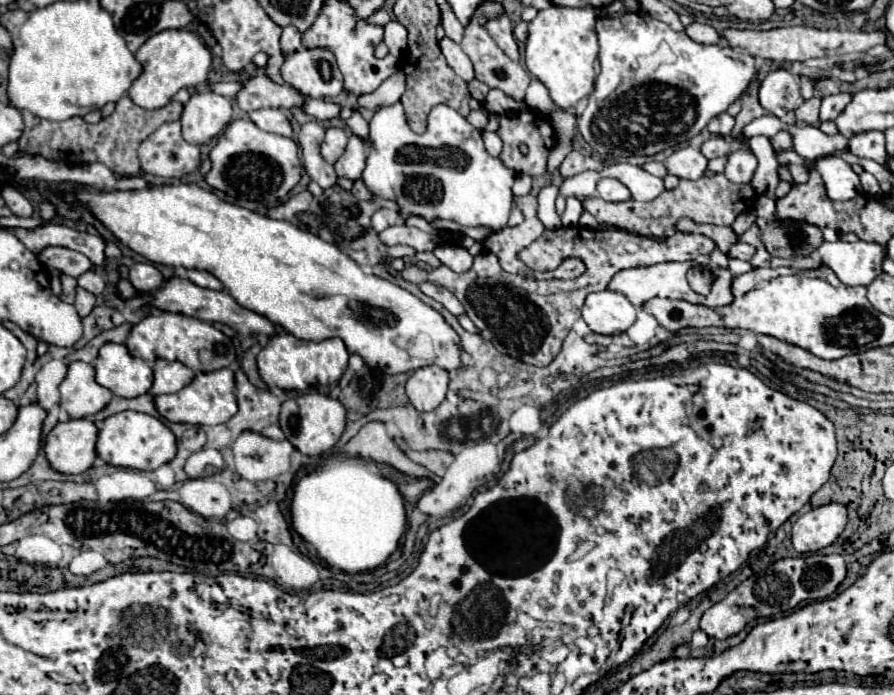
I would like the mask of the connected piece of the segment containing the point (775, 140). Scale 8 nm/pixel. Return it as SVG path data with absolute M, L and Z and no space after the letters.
M780 131L778 135L774 135L772 139L772 145L776 151L784 151L784 149L792 149L792 137L788 131Z

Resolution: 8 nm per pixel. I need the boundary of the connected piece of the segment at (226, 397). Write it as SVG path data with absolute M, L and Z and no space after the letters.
M218 369L212 373L198 373L186 389L180 389L172 395L158 395L154 405L158 413L168 419L170 423L190 423L190 425L220 425L226 423L236 411L236 397L234 397L234 373L230 369Z

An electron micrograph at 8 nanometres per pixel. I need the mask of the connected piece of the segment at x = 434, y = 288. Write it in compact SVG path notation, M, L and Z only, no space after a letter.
M422 283L422 285L418 285L418 287L420 287L420 291L422 291L424 295L440 301L452 315L462 315L462 313L464 313L462 303L460 303L448 289L444 289L444 287L440 287L440 285L434 285L434 283Z

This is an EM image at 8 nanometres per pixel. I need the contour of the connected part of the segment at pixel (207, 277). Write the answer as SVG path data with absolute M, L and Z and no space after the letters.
M190 269L188 271L188 279L198 285L198 287L208 287L208 289L224 289L224 285L208 271L198 271L198 269Z

